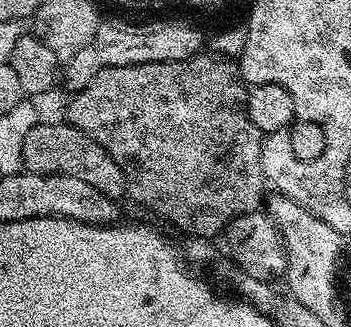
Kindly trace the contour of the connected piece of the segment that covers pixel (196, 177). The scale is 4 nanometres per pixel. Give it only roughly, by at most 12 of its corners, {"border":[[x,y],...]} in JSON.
{"border":[[229,58],[106,67],[65,122],[209,240],[264,203]]}

